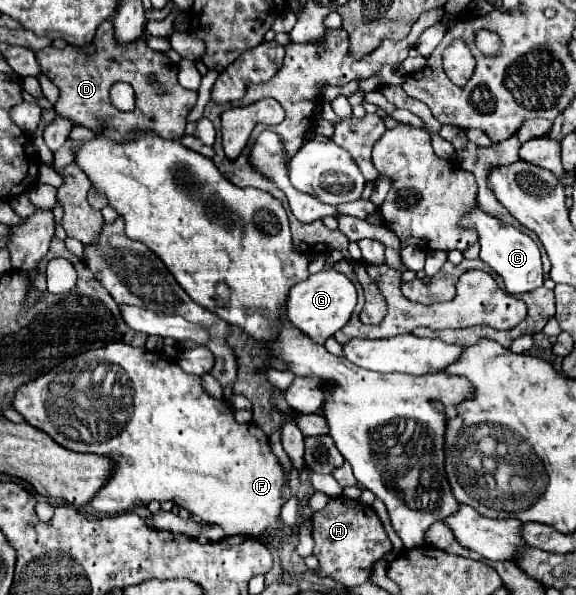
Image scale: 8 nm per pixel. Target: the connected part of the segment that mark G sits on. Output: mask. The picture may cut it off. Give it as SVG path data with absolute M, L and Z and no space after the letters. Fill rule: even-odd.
M320 270L308 276L304 282L298 282L286 302L288 322L298 328L302 334L312 338L316 344L324 344L330 336L334 336L352 316L356 306L356 288L354 284L336 270Z

